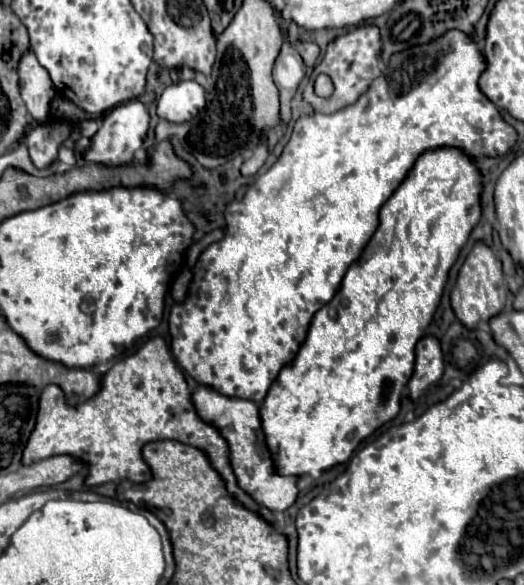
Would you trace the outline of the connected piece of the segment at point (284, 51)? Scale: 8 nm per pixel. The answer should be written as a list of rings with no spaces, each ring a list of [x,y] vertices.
[[[289,39],[283,41],[283,47],[281,47],[281,53],[279,53],[279,59],[275,63],[275,83],[281,91],[281,113],[283,113],[283,123],[287,123],[291,119],[291,109],[289,109],[289,103],[301,83],[301,79],[305,77],[305,65],[303,65],[303,59],[301,55],[295,51],[295,47],[289,43]]]

